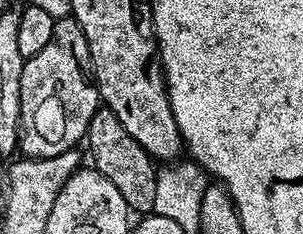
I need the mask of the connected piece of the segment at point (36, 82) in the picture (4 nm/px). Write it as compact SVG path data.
M63 17L57 19L55 25L55 33L51 33L51 41L47 41L45 48L39 53L35 53L35 57L25 60L23 65L23 77L19 77L19 125L17 126L17 145L22 156L31 159L42 159L43 157L59 157L59 153L67 153L74 150L78 146L77 142L84 140L89 134L89 126L91 125L91 117L95 117L99 106L99 96L97 94L97 85L95 82L95 72L91 65L91 53L87 45L87 37L83 33L83 29L77 24L77 20L72 17Z

